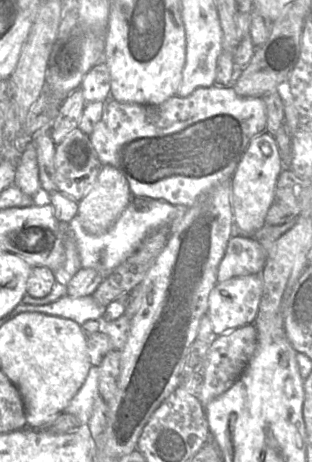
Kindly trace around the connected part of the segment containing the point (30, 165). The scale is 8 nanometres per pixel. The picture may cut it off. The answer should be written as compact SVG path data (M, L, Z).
M34 139L29 141L17 162L15 186L23 193L35 197L41 190L37 152Z

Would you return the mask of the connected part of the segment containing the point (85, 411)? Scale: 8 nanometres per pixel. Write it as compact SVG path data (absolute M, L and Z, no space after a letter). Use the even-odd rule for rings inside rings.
M92 365L81 388L63 411L74 415L78 419L79 429L76 430L85 430L92 413L93 404L96 398L100 395L98 376L99 368Z

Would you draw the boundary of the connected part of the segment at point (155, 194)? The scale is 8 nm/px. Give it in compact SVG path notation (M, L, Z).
M214 85L210 88L198 88L187 97L171 97L157 105L121 103L114 99L109 99L106 102L102 119L96 124L93 132L89 136L102 165L114 166L125 175L133 198L164 200L172 205L176 205L184 209L194 205L201 195L215 185L231 181L250 141L261 133L266 132L266 125L266 105L262 97L245 98L236 94L232 86L219 87Z

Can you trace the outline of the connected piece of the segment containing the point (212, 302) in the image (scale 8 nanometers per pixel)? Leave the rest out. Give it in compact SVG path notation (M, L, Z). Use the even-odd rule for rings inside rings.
M260 274L217 282L208 297L207 315L216 336L254 324L262 295Z

